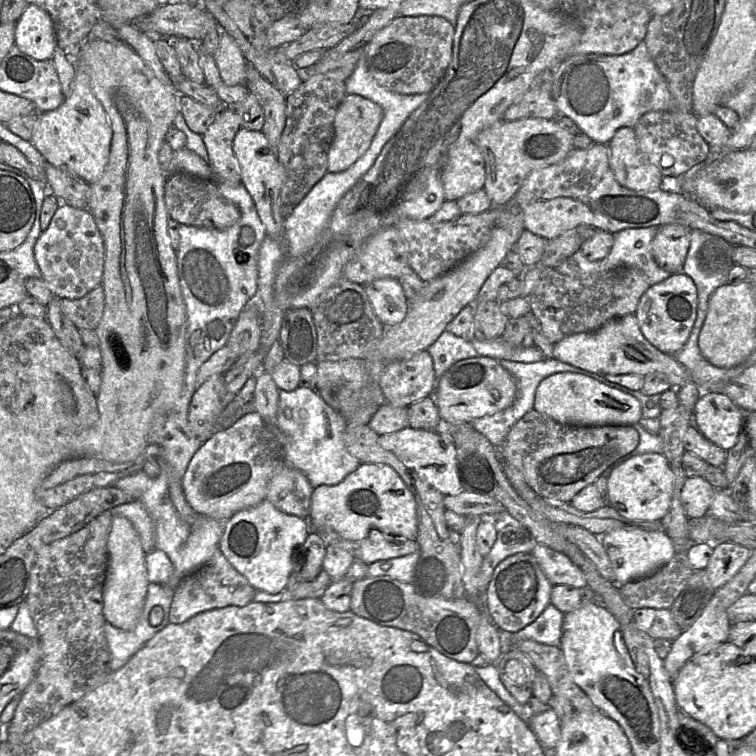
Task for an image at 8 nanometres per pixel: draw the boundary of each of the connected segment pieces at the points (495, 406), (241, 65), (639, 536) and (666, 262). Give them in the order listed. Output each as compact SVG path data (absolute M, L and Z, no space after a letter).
M478 356L461 360L452 365L437 381L431 395L438 408L441 421L447 425L470 424L477 418L490 416L508 408L516 396L516 382L501 364L491 357Z
M220 30L218 49L214 55L222 81L228 86L246 82L247 61L234 38Z
M636 528L614 529L600 537L603 548L611 561L617 585L646 577L662 565L669 562L676 554L673 541L660 529Z
M681 224L658 227L651 244L651 255L663 270L674 274L682 271L690 246L691 230Z

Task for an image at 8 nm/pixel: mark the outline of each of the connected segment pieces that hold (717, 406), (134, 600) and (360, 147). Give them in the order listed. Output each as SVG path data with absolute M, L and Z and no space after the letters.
M702 393L693 411L693 425L725 451L738 442L743 423L744 412L721 393Z
M112 517L107 541L108 560L103 583L102 605L105 620L112 626L130 631L135 628L148 592L148 573L141 538L132 522Z
M347 94L334 118L334 136L327 157L327 172L338 173L353 165L369 148L383 117L382 109L359 95Z

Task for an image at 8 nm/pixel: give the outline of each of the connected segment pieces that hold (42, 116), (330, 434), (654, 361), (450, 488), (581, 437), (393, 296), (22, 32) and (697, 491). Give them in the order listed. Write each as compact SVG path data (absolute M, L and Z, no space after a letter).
M74 62L75 76L69 96L58 108L36 114L30 142L47 163L63 167L91 185L100 179L108 163L113 133L103 106L92 92L89 75Z
M300 386L293 391L279 389L276 426L283 434L284 462L303 472L314 489L320 485L337 485L361 464L345 446L344 432L347 426L345 418L329 406L315 389Z
M634 313L611 319L593 332L577 333L563 338L554 344L553 358L600 375L646 376L656 372L664 374L671 386L680 386L692 381L685 366L673 355L660 352L643 336Z
M406 427L398 432L379 435L379 444L392 452L407 467L416 471L444 496L455 496L464 491L457 469L457 451L448 432Z
M533 408L514 424L514 426L510 429L504 442L499 447L495 447L495 448L497 449L499 456L503 460L512 464L521 471L526 482L537 495L550 500L570 503L576 494L578 494L586 486L595 483L598 477L605 476L608 478L610 471L614 467L616 467L620 462L629 458L630 457L629 455L637 448L638 444L639 444L639 434L633 426L605 425L605 426L596 427L596 426L566 425L551 419L550 417L536 411Z
M382 278L364 285L375 316L390 327L404 320L408 310L408 300L397 279Z
M29 4L16 22L15 46L36 60L48 60L57 48L55 29L50 15Z
M688 477L683 485L681 499L689 519L709 514L715 488L704 477Z

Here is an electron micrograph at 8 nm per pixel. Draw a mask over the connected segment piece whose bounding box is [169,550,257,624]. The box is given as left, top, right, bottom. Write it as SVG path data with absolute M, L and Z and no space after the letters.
M218 550L206 564L186 576L174 588L173 600L169 610L169 622L181 624L204 611L228 606L246 606L254 600L256 591Z

